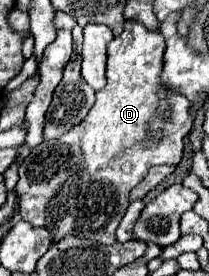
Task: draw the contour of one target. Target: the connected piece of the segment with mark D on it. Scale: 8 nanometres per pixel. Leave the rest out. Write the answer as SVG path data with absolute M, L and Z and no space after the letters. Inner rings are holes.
M126 20L124 22L124 30L112 38L112 42L108 44L108 62L106 62L106 86L102 90L96 92L96 102L92 106L92 110L88 112L88 116L78 124L74 126L70 132L66 132L64 136L60 136L58 140L44 140L40 146L32 148L32 154L28 158L24 158L24 162L18 166L18 174L20 174L20 180L16 184L16 194L20 196L20 216L34 224L34 226L48 226L48 230L52 230L52 238L54 242L72 234L72 236L80 236L84 238L86 234L92 234L92 242L100 242L100 244L112 244L116 242L116 228L128 208L128 196L130 196L130 190L146 176L148 168L150 166L156 166L156 164L178 164L180 158L182 158L182 144L184 144L184 138L188 136L188 132L192 130L192 116L188 114L188 100L184 96L170 96L170 100L180 100L180 112L178 114L172 114L166 122L164 120L156 120L156 106L158 106L158 80L160 80L160 66L162 66L162 54L164 54L164 38L158 30L148 30L144 24L136 22L136 20ZM148 126L152 128L162 128L162 140L156 144L156 146L140 146L140 138L144 138L144 130L148 130Z

